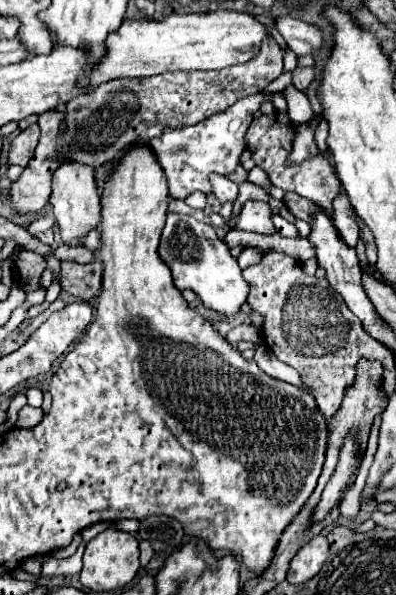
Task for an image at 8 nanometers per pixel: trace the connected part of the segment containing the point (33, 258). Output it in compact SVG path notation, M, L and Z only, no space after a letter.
M20 249L16 259L16 269L18 269L18 275L20 275L20 283L22 283L22 289L26 293L30 291L40 291L44 289L40 285L40 277L42 277L42 271L46 269L46 257L40 257L38 253L34 251L26 251L26 249Z

